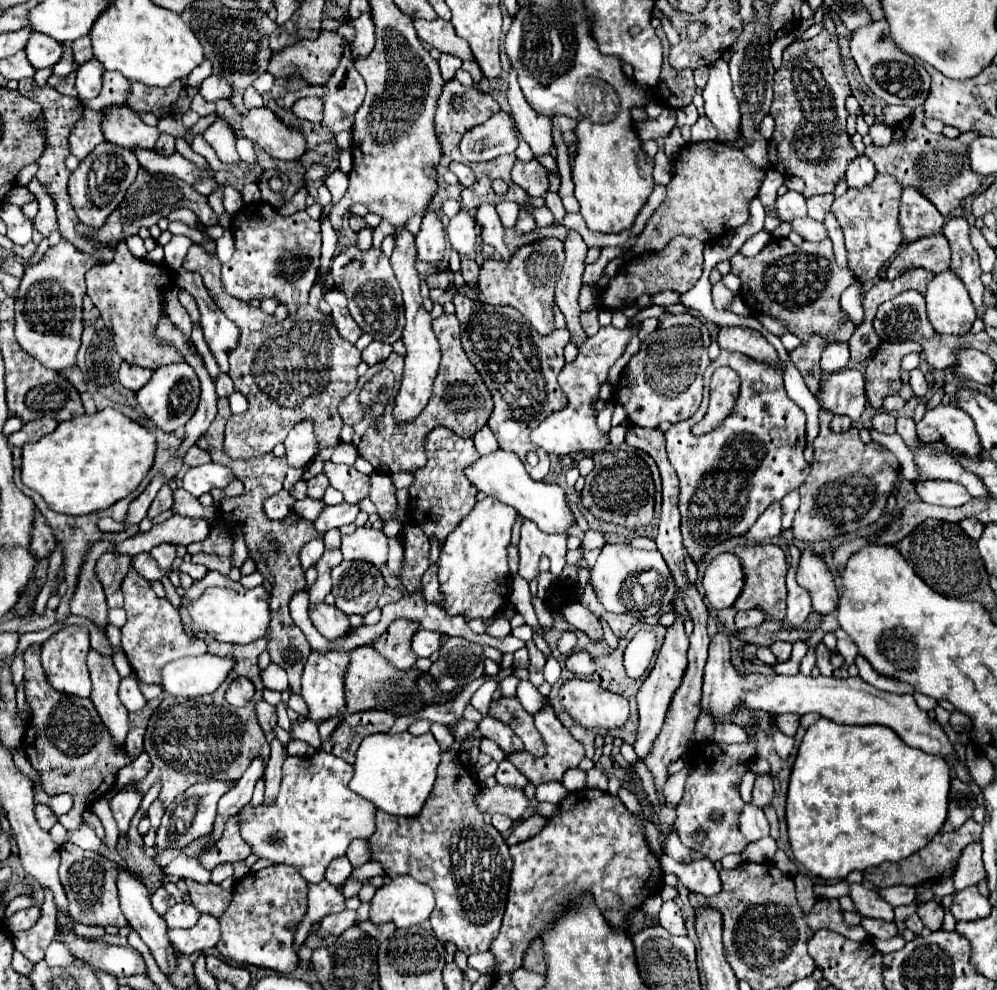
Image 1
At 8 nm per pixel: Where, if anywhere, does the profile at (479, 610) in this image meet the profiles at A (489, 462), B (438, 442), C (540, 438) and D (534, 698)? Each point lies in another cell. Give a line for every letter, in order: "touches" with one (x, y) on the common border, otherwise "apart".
A: touches (504, 503)
B: touches (459, 523)
C: apart
D: apart

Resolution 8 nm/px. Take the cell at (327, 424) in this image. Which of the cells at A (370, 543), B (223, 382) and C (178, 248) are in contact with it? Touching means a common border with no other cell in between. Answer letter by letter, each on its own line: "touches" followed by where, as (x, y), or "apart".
A: apart
B: touches (231, 380)
C: touches (185, 255)

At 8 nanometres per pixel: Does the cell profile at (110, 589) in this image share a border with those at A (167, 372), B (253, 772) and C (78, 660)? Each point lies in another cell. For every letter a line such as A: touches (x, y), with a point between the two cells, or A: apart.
A: apart
B: apart
C: apart

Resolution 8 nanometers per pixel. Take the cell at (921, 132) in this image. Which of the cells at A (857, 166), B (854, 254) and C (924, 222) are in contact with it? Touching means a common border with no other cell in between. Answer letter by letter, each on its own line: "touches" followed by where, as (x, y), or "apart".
A: touches (871, 162)
B: touches (893, 178)
C: touches (926, 198)

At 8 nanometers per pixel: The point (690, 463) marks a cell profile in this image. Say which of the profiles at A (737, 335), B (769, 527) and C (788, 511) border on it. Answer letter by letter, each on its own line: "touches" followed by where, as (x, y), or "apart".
A: touches (752, 358)
B: touches (761, 514)
C: touches (789, 492)

